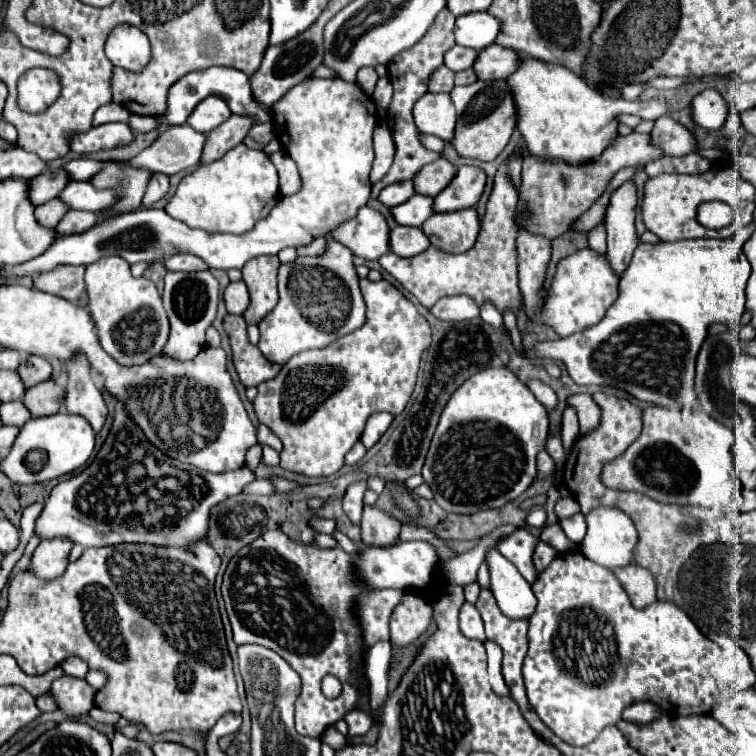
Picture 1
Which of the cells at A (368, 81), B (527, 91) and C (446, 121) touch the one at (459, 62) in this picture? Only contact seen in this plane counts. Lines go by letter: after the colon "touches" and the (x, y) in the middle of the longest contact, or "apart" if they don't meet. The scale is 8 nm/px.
A: apart
B: apart
C: apart

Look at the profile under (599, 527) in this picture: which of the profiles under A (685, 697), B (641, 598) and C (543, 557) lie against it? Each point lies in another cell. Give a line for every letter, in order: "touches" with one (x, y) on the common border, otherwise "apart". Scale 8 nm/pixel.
A: touches (593, 561)
B: touches (622, 566)
C: apart

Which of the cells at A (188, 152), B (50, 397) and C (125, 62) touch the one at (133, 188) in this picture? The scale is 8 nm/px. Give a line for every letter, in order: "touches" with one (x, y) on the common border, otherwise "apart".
A: touches (136, 169)
B: apart
C: apart

